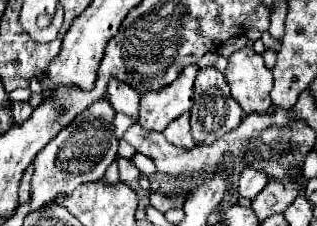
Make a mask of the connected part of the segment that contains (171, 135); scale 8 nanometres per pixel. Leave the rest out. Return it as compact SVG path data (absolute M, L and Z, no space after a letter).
M189 114L175 118L175 122L171 122L163 134L171 144L175 144L179 148L195 148L195 142L191 138L191 130L189 130Z

